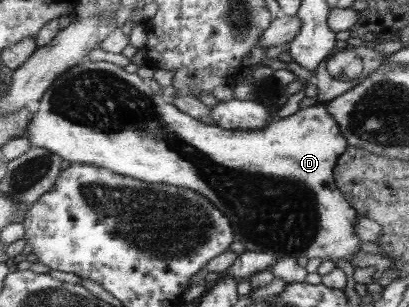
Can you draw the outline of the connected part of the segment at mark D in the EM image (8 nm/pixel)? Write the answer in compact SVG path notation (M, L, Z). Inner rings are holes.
M89 56L82 59L82 62L71 67L71 70L63 72L59 78L55 79L53 86L43 96L37 112L33 113L29 119L24 137L31 142L31 147L49 149L49 152L59 154L63 160L69 160L71 163L90 164L96 167L107 168L107 170L119 173L123 176L130 176L137 180L142 180L146 184L169 184L177 187L191 189L204 197L207 197L219 208L221 212L226 213L227 217L233 222L235 237L246 250L253 252L268 252L269 255L278 259L293 256L321 258L323 261L333 261L338 263L339 259L351 261L351 255L361 251L361 238L357 236L355 227L358 226L358 210L354 208L350 201L343 196L342 191L337 187L334 180L334 168L338 164L338 158L347 151L349 141L342 132L338 121L331 116L325 103L318 102L315 105L306 108L300 108L296 113L285 118L273 120L269 125L259 130L231 130L220 127L219 125L209 125L197 120L190 114L183 112L173 103L165 102L159 94L145 84L145 78L139 78L139 73L129 74L123 67L115 66L114 63L105 60L90 60Z

